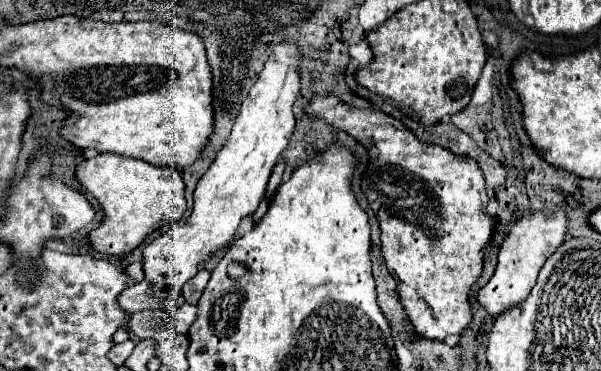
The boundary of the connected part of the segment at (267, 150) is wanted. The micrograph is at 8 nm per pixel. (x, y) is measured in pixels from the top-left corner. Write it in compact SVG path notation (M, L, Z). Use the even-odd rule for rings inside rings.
M294 43L274 47L258 81L252 85L240 107L228 143L218 151L216 159L196 185L194 209L186 225L166 231L142 249L144 279L126 287L118 297L118 305L124 313L132 315L146 309L164 309L168 295L182 293L182 285L200 271L204 259L218 249L224 249L232 241L240 221L258 209L266 193L270 173L294 131L296 119L292 105L300 93L300 77L296 71L300 61L302 59L298 57L298 47Z

